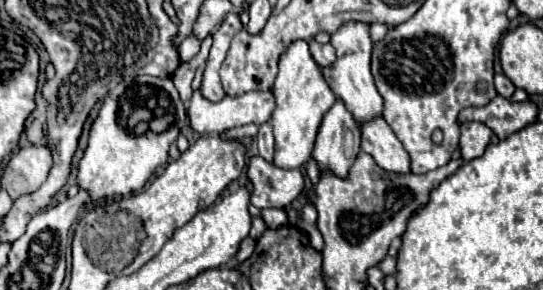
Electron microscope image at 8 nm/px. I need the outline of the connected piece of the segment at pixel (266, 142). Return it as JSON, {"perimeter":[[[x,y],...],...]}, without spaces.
{"perimeter":[[[262,123],[260,125],[260,133],[258,133],[258,149],[260,149],[260,157],[266,159],[268,163],[274,163],[274,137],[272,137],[272,127],[270,123]]]}

